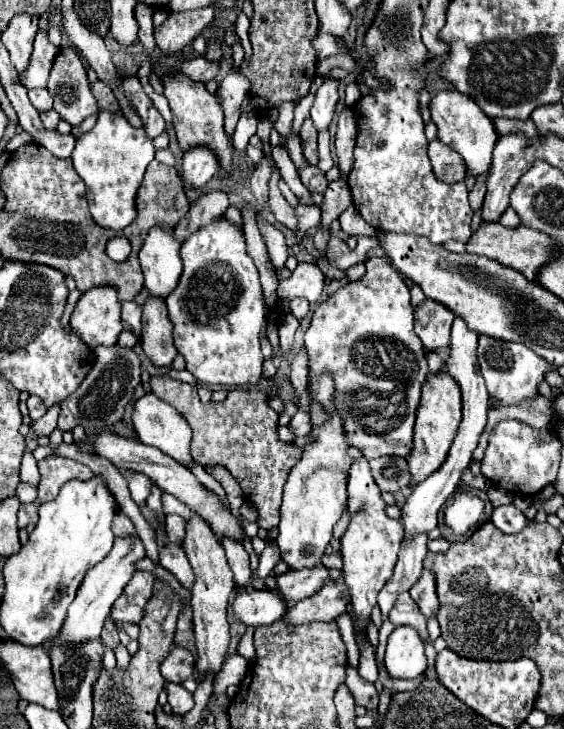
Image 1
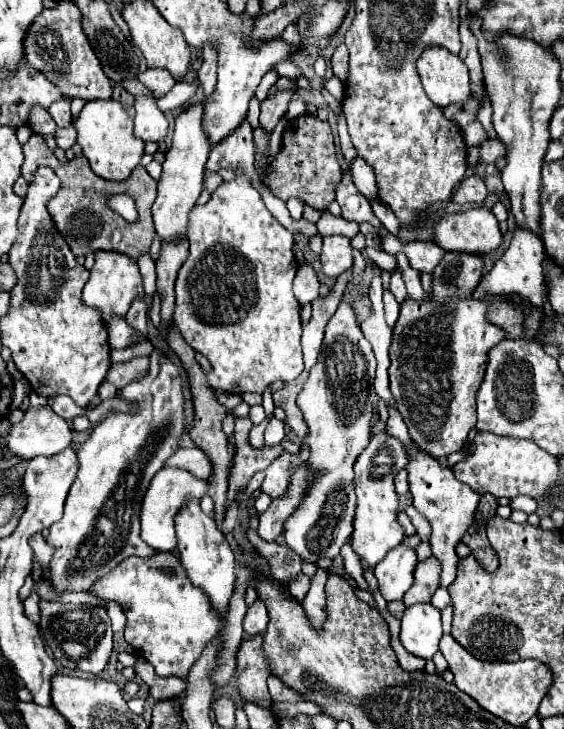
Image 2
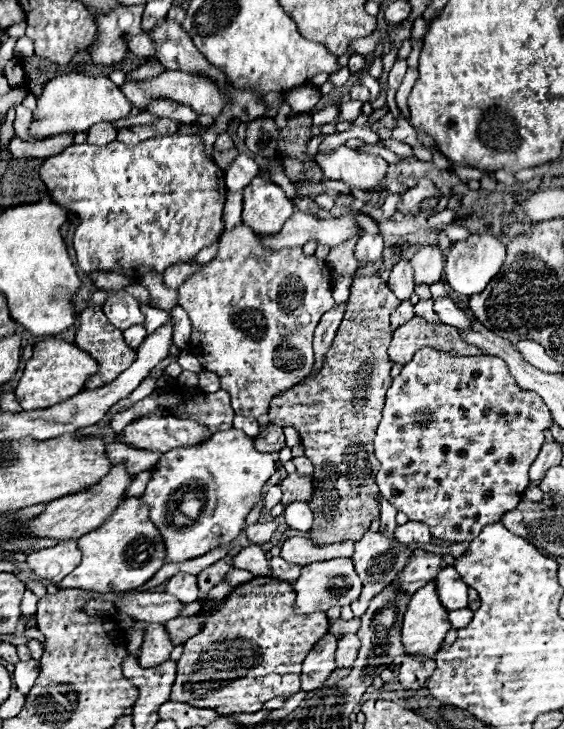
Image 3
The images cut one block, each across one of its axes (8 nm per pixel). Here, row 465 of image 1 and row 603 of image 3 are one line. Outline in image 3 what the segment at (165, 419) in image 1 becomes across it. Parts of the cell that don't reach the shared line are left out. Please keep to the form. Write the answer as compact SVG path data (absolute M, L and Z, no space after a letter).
M178 572L176 576L172 576L172 578L168 580L166 592L168 592L168 594L174 594L182 604L192 604L192 602L196 602L196 600L198 600L196 576Z

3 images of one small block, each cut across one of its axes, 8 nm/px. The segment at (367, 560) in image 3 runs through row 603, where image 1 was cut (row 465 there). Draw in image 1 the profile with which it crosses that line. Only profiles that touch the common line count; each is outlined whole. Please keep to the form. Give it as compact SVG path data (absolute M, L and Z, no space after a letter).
M366 458L354 460L350 468L348 478L348 530L342 536L342 558L344 558L344 584L350 590L350 598L354 604L354 618L356 618L356 630L364 632L366 624L370 620L372 606L376 604L376 596L386 584L386 580L392 576L394 564L398 560L400 542L404 536L402 522L396 522L388 518L386 514L386 502L382 498L382 492L378 484L374 484L370 464Z

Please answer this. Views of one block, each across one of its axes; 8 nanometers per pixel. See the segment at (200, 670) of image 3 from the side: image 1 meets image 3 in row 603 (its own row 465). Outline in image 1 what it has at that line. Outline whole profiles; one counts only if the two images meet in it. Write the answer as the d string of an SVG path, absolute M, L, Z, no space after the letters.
M170 376L150 378L152 392L164 402L172 404L192 428L192 458L202 466L220 464L230 470L244 490L248 502L258 508L258 526L270 530L280 522L282 488L290 468L300 460L302 448L286 444L278 438L278 412L266 404L266 392L258 390L232 390L224 402L202 404L194 384L172 380Z

